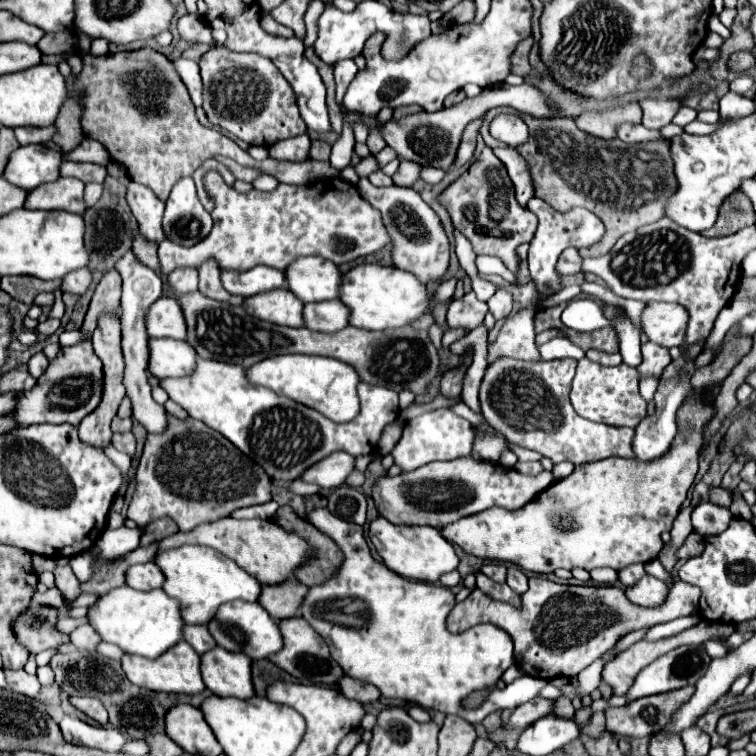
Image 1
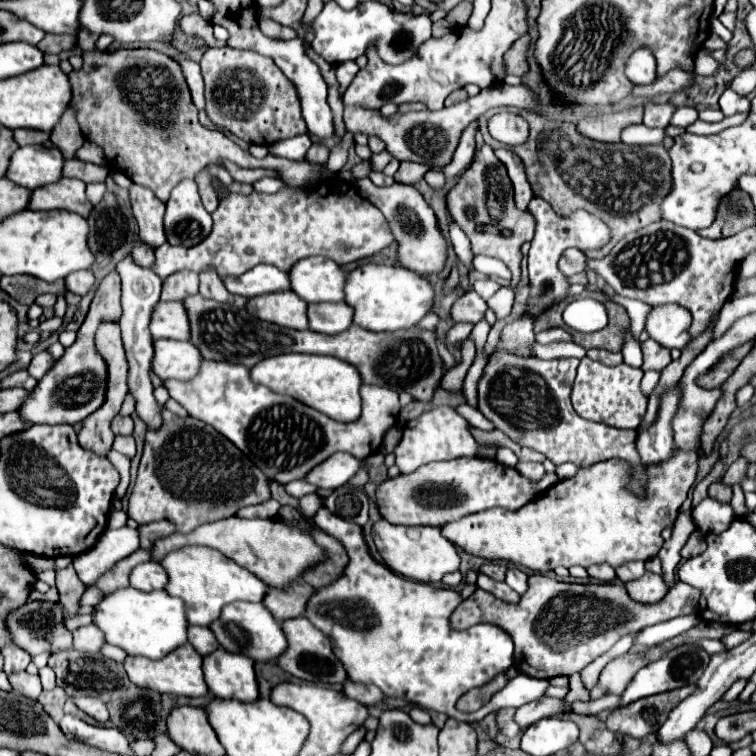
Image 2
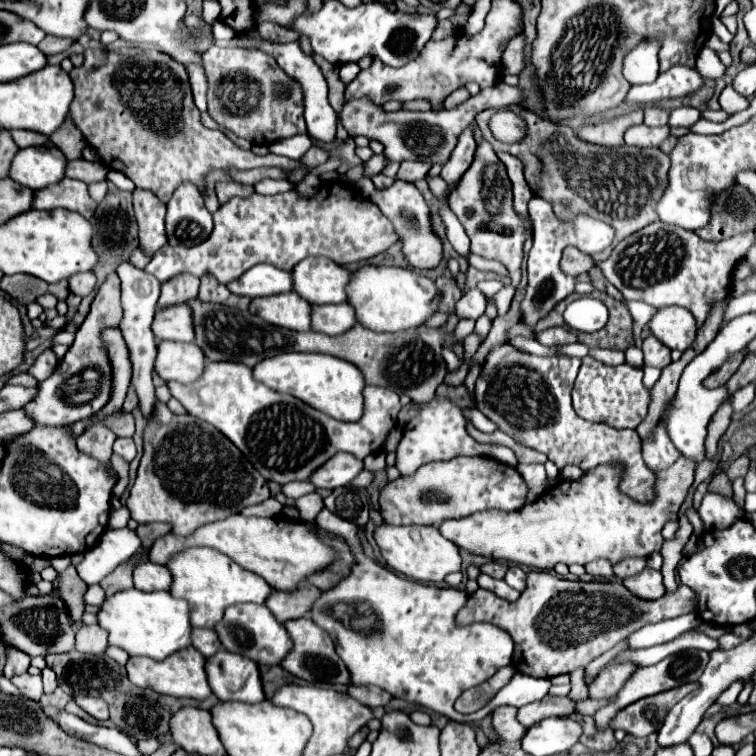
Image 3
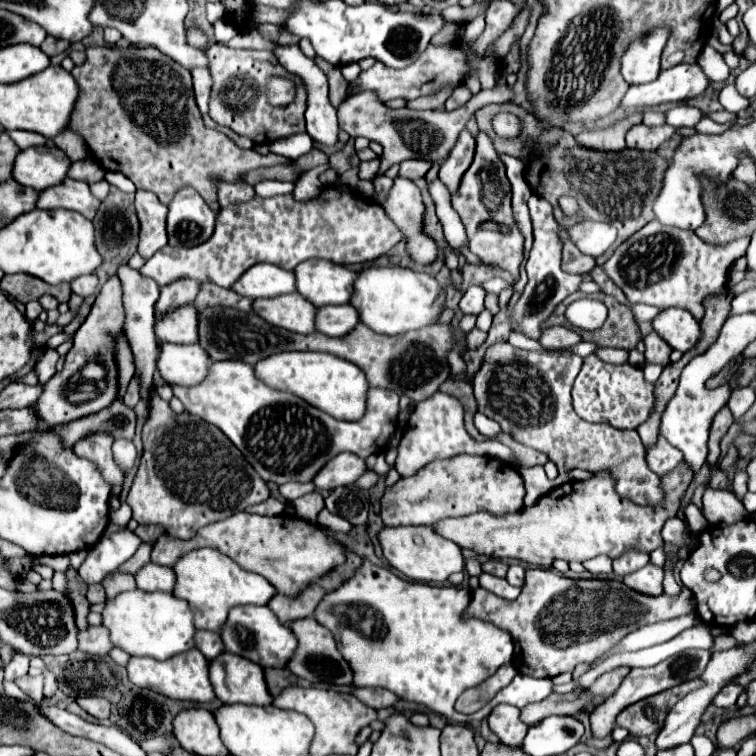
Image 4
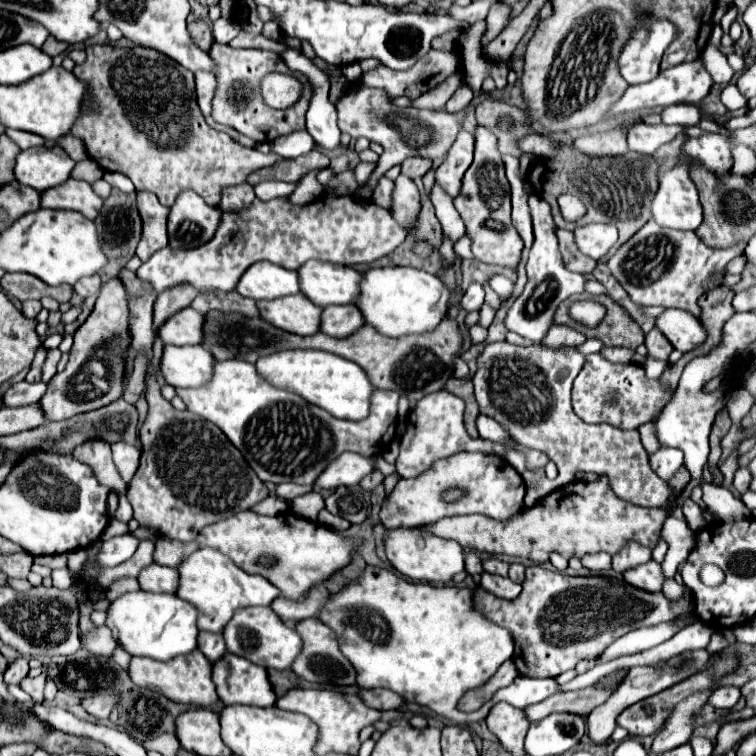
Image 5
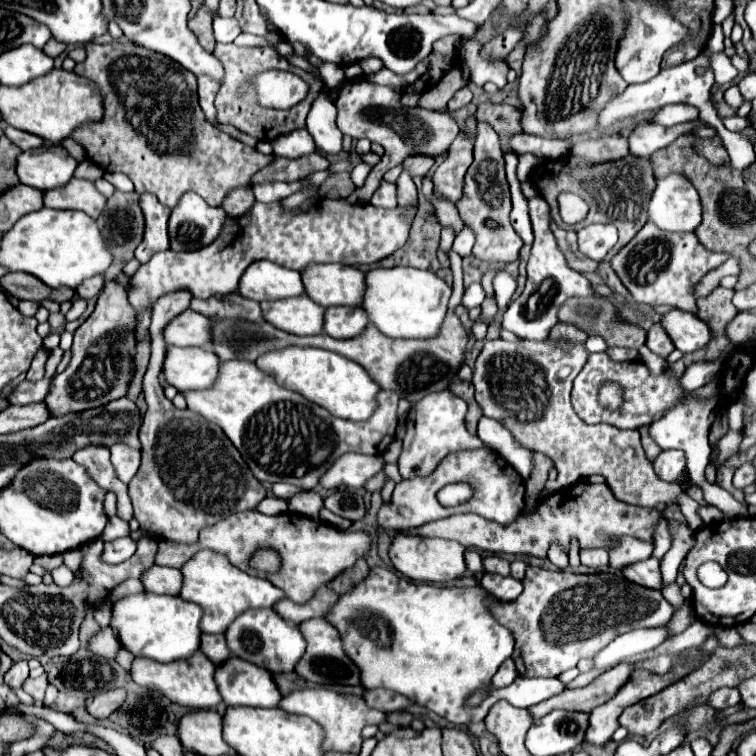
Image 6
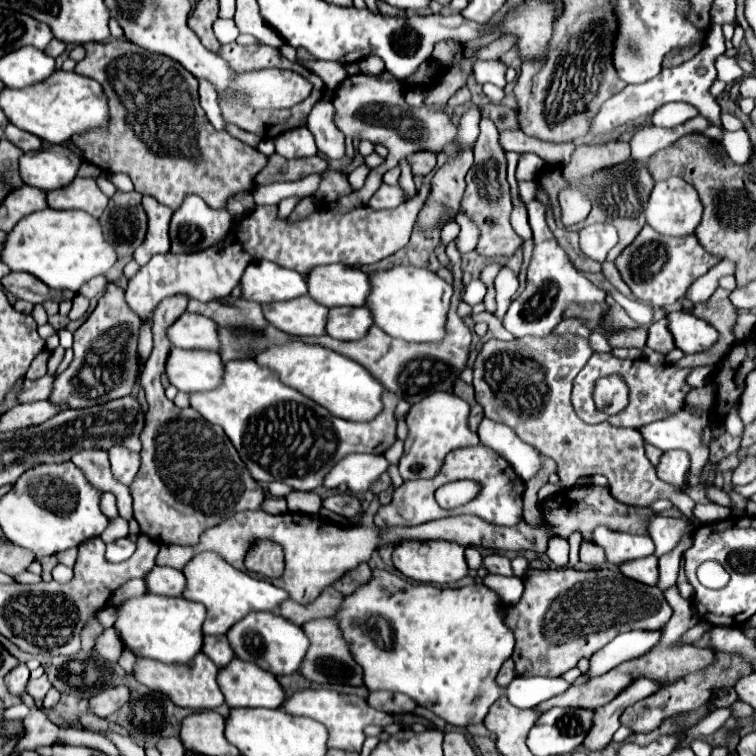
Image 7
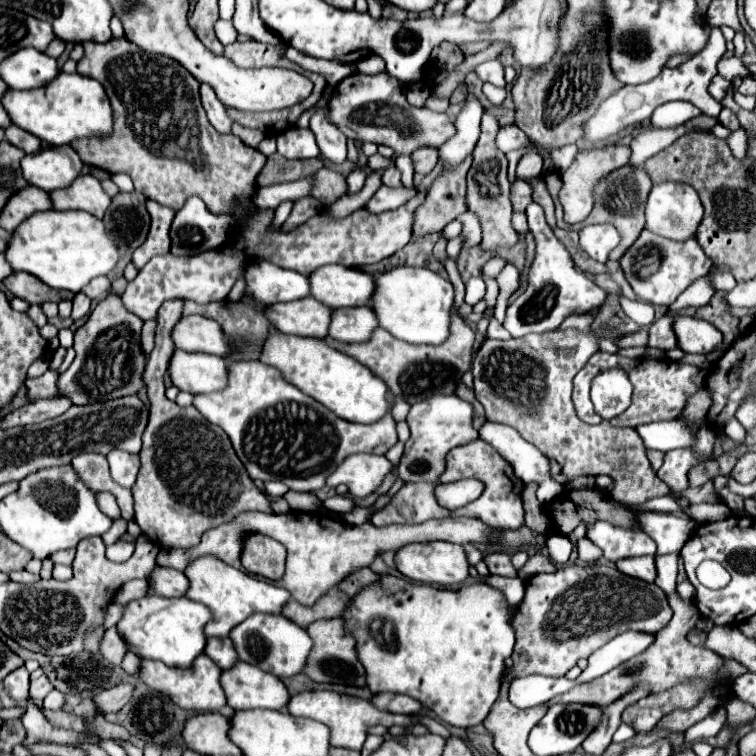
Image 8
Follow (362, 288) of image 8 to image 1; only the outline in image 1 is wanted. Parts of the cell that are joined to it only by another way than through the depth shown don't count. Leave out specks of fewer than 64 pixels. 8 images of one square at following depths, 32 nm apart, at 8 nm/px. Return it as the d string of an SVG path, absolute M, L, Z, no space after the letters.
M322 256L294 260L286 268L286 278L290 292L294 292L302 302L340 300L342 272Z

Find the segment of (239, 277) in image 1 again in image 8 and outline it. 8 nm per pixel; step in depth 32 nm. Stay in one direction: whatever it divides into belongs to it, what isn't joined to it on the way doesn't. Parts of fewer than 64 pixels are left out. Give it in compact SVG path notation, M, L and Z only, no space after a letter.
M268 260L254 262L246 268L246 296L264 304L292 302L310 296L310 280L300 272L280 268Z

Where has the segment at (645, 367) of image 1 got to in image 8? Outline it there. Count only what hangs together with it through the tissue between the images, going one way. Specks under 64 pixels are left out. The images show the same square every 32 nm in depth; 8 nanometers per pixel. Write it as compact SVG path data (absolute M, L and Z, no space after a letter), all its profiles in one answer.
M662 316L660 320L656 320L652 326L650 326L650 342L648 346L654 346L654 348L660 348L660 350L672 350L678 346L678 340L676 340L676 332L672 328L672 316Z

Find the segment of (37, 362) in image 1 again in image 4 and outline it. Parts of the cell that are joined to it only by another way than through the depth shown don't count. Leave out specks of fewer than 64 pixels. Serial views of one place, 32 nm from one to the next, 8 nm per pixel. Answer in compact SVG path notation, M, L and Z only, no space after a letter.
M46 348L44 358L36 364L36 372L38 372L38 378L40 378L42 384L48 382L56 374L56 362L58 362L58 358L60 358L60 354L56 350Z

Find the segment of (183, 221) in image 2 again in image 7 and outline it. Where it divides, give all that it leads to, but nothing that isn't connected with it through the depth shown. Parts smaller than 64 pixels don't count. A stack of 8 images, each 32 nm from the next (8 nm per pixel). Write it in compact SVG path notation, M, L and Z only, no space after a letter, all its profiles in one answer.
M186 196L170 222L170 250L174 254L192 254L216 246L230 232L232 224L232 214L208 208L200 196Z

